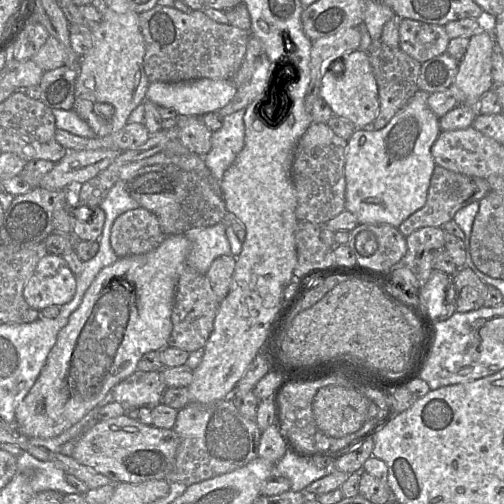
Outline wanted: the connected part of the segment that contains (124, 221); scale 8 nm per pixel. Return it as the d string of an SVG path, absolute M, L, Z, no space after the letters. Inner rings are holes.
M142 207L119 215L111 228L110 245L121 258L154 250L165 238L157 217Z

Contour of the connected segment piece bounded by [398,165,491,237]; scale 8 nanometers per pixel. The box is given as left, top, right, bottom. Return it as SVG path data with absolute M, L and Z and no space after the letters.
M435 165L425 205L404 220L398 229L402 235L407 237L423 227L442 227L452 220L460 209L472 202L480 201L490 191L488 182L483 178L455 173Z

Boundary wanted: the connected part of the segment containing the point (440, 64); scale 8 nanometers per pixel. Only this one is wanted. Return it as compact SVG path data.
M447 52L422 63L418 78L419 89L429 94L446 90L454 83L459 63Z

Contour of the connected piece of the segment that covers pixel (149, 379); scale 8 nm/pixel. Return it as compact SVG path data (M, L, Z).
M136 370L112 389L114 401L120 403L126 412L139 407L154 408L161 403L162 395L166 390L162 380L161 370L141 371Z

